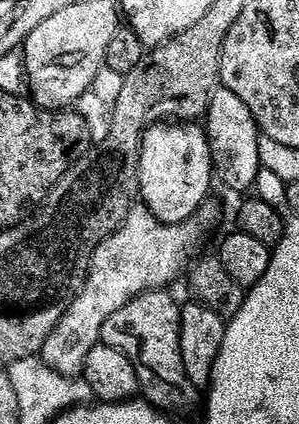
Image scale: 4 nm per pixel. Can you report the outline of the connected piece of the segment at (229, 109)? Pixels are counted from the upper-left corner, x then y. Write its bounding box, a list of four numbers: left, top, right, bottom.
[205,90,262,193]

